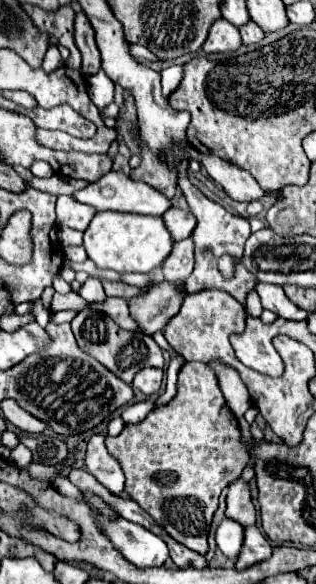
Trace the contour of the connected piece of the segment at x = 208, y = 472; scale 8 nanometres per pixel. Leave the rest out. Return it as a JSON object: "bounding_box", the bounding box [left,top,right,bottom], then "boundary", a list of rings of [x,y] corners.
{"bounding_box":[105,361,251,555],"boundary":[[[199,361],[183,363],[177,389],[177,395],[167,405],[155,407],[141,423],[125,425],[125,429],[117,437],[107,437],[105,443],[109,453],[121,463],[121,469],[127,477],[127,495],[137,501],[141,509],[145,509],[175,541],[189,547],[191,551],[205,555],[209,549],[209,527],[219,507],[219,495],[241,475],[251,457],[241,441],[237,417],[225,403],[217,383],[217,375],[211,367]]]}

